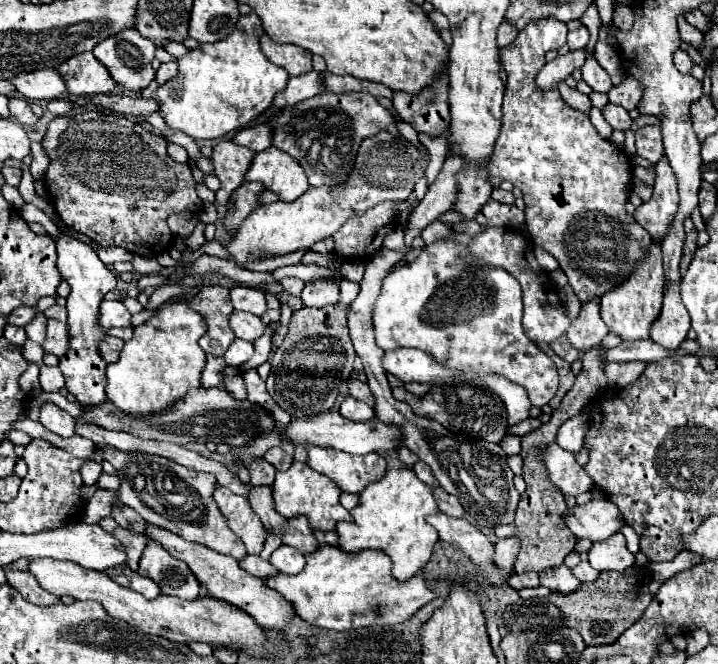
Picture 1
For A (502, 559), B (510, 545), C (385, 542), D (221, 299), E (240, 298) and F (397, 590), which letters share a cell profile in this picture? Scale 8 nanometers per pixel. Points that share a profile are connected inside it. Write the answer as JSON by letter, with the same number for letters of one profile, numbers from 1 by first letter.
{"A":1,"B":1,"C":2,"D":3,"E":4,"F":5}

